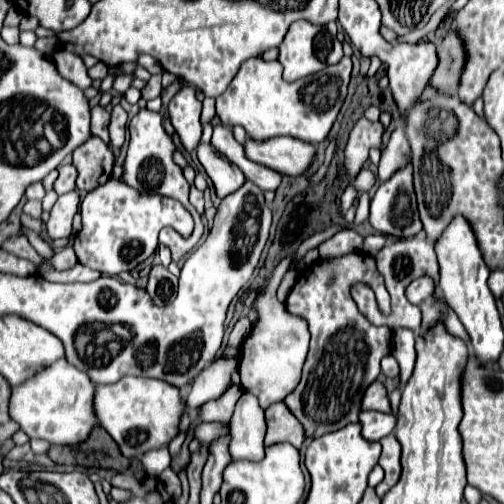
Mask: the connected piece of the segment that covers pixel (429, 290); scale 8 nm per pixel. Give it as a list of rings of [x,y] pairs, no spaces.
[[[419,277],[407,287],[407,299],[415,305],[431,299],[435,293],[435,281],[431,277]]]

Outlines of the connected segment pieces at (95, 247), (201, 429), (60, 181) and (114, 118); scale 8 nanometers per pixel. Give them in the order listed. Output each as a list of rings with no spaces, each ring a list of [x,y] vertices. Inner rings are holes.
[[[109,179],[89,191],[81,201],[81,217],[83,229],[73,237],[77,259],[79,263],[107,275],[131,271],[135,265],[149,259],[157,249],[157,235],[163,227],[173,227],[183,237],[193,231],[193,217],[179,201],[161,195],[137,193],[137,189],[125,185],[121,179]]]
[[[215,421],[215,423],[201,423],[199,427],[197,427],[197,431],[195,431],[195,437],[209,449],[209,445],[211,445],[211,441],[215,441],[215,439],[219,439],[219,437],[223,437],[223,435],[227,435],[227,423],[219,423],[219,421]]]
[[[63,165],[59,169],[59,177],[55,181],[55,193],[63,195],[67,191],[75,189],[75,179],[77,179],[77,169],[73,165]]]
[[[115,105],[111,111],[111,123],[109,123],[113,149],[119,149],[125,143],[125,125],[127,125],[127,113],[121,105]]]

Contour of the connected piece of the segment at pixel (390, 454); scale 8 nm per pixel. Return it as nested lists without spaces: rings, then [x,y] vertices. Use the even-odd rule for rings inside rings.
[[[391,433],[389,437],[383,437],[383,439],[381,439],[381,445],[383,445],[383,453],[381,453],[379,465],[381,465],[383,471],[385,471],[385,479],[375,487],[375,493],[377,493],[379,497],[383,497],[383,495],[399,481],[399,475],[401,475],[401,463],[399,463],[401,445],[399,445],[399,441],[395,439],[395,435]]]

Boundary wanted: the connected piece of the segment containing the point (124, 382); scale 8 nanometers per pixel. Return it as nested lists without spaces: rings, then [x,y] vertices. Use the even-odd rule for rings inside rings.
[[[123,377],[113,385],[97,385],[95,393],[95,413],[103,429],[117,441],[121,453],[127,459],[137,459],[151,449],[169,445],[177,433],[181,415],[187,403],[181,399],[177,387],[161,379],[145,377]]]

